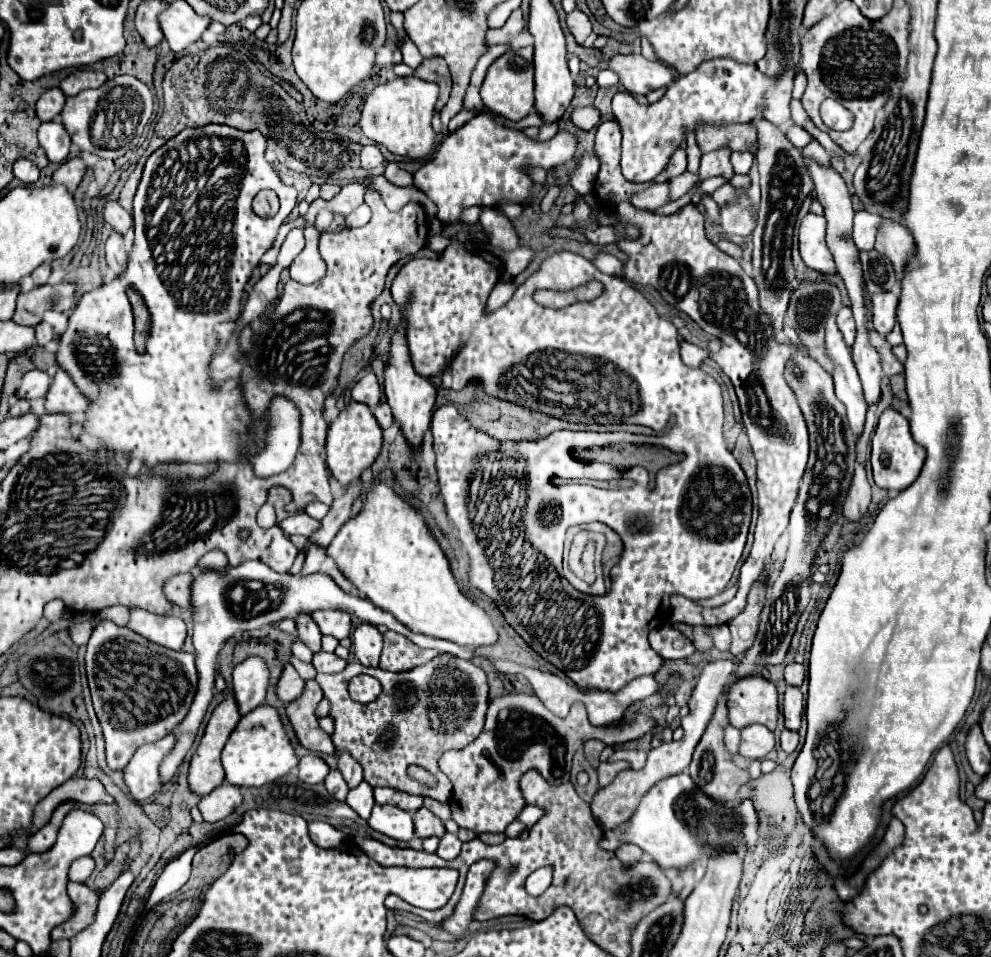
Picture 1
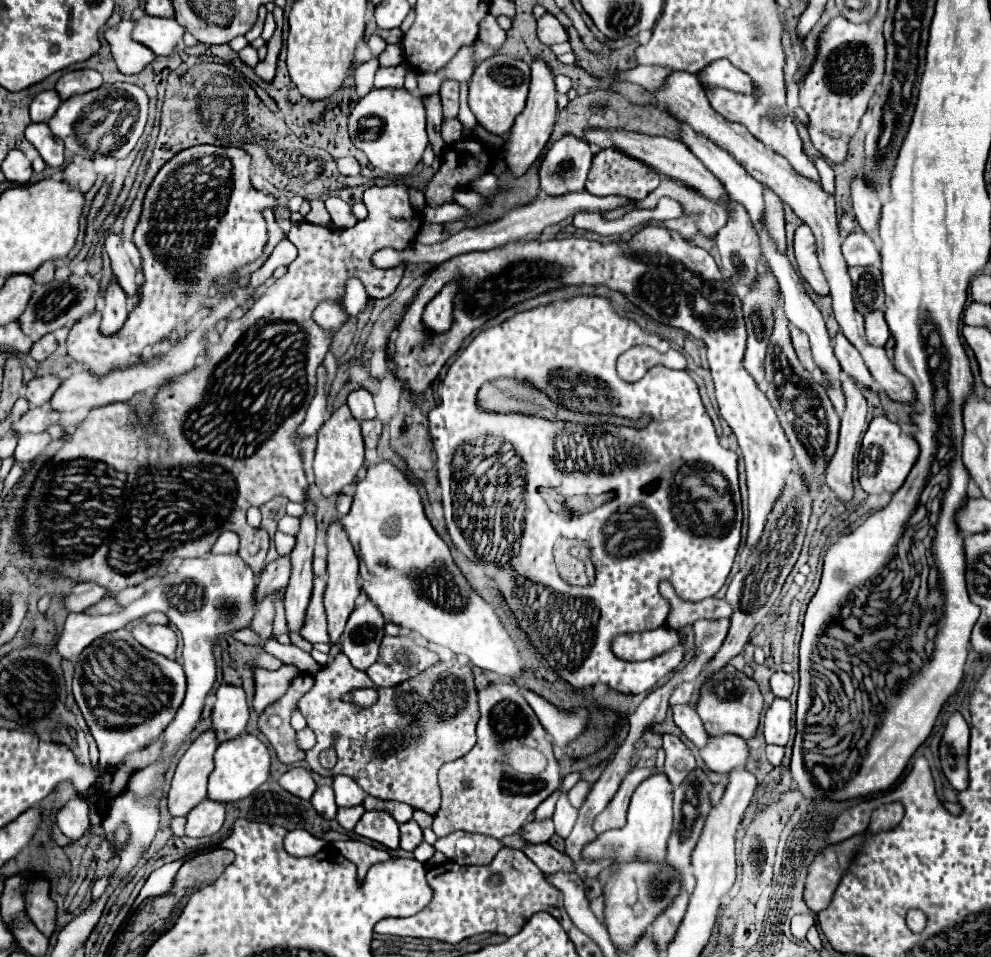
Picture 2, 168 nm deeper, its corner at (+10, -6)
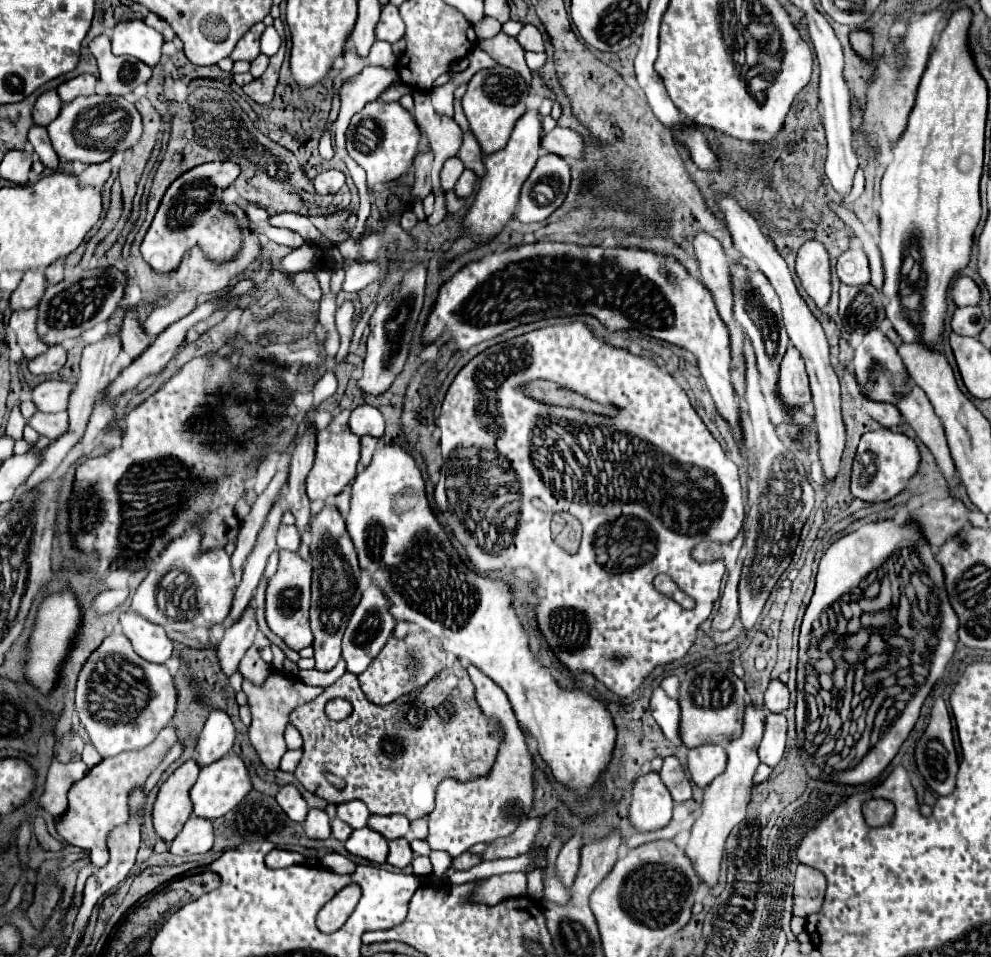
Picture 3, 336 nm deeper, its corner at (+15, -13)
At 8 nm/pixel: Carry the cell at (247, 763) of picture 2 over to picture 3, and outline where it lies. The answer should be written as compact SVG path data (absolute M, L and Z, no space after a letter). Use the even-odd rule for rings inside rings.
M227 755L225 759L219 759L217 763L211 763L209 767L201 769L197 783L191 789L191 801L193 801L193 815L201 819L217 819L223 817L227 811L237 807L241 799L251 791L251 781L245 763L235 755Z

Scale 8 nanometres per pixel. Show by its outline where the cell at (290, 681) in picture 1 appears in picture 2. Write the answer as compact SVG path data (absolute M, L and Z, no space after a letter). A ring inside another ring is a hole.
M284 664L278 670L266 670L266 668L258 668L256 670L256 694L254 694L254 710L258 714L262 714L270 704L274 704L276 700L280 700L288 688L288 684L294 680L294 676L298 676L298 668L296 666L288 666Z

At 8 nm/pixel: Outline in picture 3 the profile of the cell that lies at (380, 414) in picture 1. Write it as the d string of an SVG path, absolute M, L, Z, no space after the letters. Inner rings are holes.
M361 437L361 463L363 465L371 463L371 457L377 451L377 447L379 447L377 439L373 439L373 437Z

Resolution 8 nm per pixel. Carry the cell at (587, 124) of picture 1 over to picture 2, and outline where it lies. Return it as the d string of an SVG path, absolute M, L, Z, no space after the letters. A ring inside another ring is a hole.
M564 134L546 152L540 166L540 186L550 196L584 190L592 168L592 148L584 138Z

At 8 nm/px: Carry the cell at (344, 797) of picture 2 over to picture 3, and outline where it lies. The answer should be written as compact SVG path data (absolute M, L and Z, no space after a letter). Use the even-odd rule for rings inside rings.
M349 801L345 805L337 805L337 817L345 821L351 829L369 827L369 809L361 801Z

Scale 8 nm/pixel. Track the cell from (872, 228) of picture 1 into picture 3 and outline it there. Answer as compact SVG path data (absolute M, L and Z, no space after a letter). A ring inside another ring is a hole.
M859 247L847 249L837 261L837 275L845 285L855 285L855 287L867 285L871 277L869 277L869 261L865 251Z

